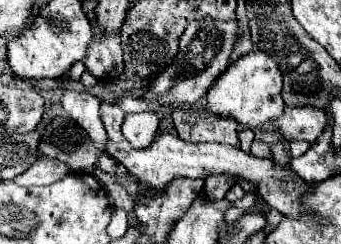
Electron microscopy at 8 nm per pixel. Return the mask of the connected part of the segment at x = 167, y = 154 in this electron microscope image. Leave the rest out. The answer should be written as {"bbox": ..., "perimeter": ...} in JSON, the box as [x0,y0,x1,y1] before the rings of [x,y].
{"bbox":[101,100,313,220],"perimeter":[[[103,100],[101,102],[101,120],[105,124],[107,130],[107,142],[105,142],[105,152],[115,158],[119,164],[123,164],[131,176],[151,184],[151,186],[165,186],[169,184],[169,180],[177,178],[177,176],[185,176],[185,178],[207,178],[211,174],[221,174],[221,172],[229,172],[233,176],[251,180],[257,190],[263,194],[265,202],[279,210],[283,216],[289,218],[303,218],[303,220],[313,220],[313,216],[305,214],[305,210],[301,208],[299,196],[307,190],[307,184],[295,174],[289,172],[283,166],[277,166],[273,160],[269,158],[255,158],[253,154],[245,154],[239,146],[227,146],[227,144],[193,144],[193,142],[185,142],[181,140],[177,134],[159,134],[155,136],[155,140],[151,142],[149,148],[137,150],[133,148],[127,138],[121,132],[121,124],[125,120],[125,112],[123,108],[113,102],[113,100]]]}

